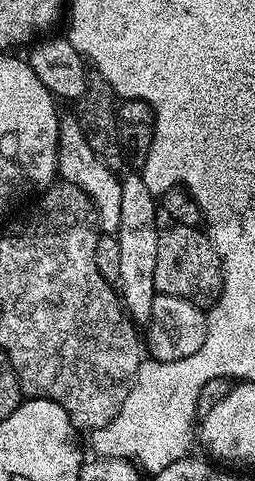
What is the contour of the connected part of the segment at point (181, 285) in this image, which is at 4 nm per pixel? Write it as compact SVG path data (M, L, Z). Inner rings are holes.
M183 189L167 191L156 212L158 228L158 264L154 267L154 284L157 294L182 296L201 308L211 307L220 297L224 279L220 257L216 254L213 239L202 227L202 215L197 203Z

